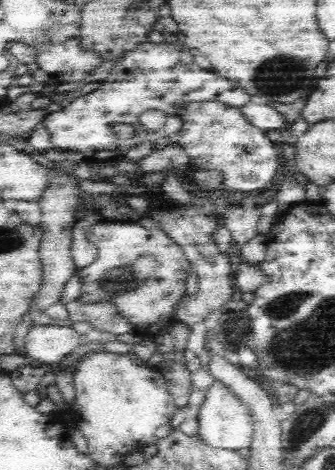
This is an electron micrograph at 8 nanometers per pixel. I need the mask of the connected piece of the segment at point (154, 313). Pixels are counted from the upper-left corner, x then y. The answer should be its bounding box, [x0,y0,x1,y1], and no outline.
[79,220,190,330]

